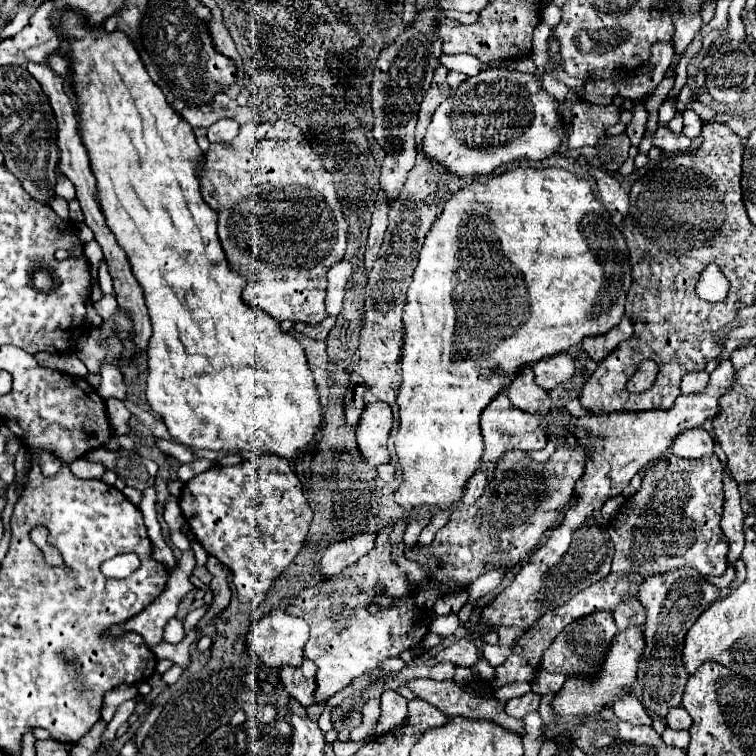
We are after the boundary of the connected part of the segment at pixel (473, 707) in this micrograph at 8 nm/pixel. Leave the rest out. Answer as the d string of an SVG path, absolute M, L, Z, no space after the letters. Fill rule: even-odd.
M412 678L406 682L406 686L420 698L420 700L426 700L428 704L436 706L440 712L444 712L446 716L464 716L464 718L470 718L470 720L488 720L492 724L498 724L502 726L504 730L512 732L512 734L518 734L520 738L526 734L524 730L524 720L516 720L512 716L508 716L504 712L504 702L496 700L496 698L482 698L482 696L472 696L470 692L466 692L462 686L458 686L454 680L444 680L444 682L438 682L438 680L430 680L430 678Z

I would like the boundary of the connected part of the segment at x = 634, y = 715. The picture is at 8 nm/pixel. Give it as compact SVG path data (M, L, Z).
M622 688L620 696L616 698L616 702L612 704L612 710L616 712L616 716L624 722L630 722L630 724L644 724L644 726L650 726L652 724L652 718L646 714L644 706L640 704L640 700L636 698L634 692L630 692L628 688Z

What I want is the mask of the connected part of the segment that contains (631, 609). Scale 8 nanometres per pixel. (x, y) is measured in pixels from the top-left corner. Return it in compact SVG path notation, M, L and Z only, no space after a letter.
M630 594L622 598L622 604L618 604L612 616L618 626L618 632L624 632L628 626L638 626L638 628L644 626L644 606L636 596Z

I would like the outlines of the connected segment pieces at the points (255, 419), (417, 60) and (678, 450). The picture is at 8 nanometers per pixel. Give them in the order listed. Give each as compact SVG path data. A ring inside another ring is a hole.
M62 12L60 18L56 18L60 24L60 32L66 36L66 42L70 42L70 52L68 56L72 58L72 88L76 92L76 100L78 100L78 118L80 118L80 134L84 140L84 146L88 148L88 156L90 156L90 164L92 164L92 172L98 180L98 196L100 196L100 206L104 208L106 216L108 216L108 226L112 228L116 242L122 246L122 250L126 252L134 276L140 282L142 290L144 290L144 300L148 306L148 314L150 314L150 322L152 322L152 338L150 338L150 346L148 346L148 364L150 364L150 372L148 372L148 388L146 388L146 396L148 396L148 404L152 406L154 412L158 412L170 432L170 436L174 440L178 440L184 446L190 448L208 448L208 450L220 450L224 454L238 454L238 452L264 452L264 454L276 454L288 460L298 462L300 454L304 454L308 448L312 448L312 454L316 454L316 442L318 442L318 432L322 428L322 406L320 406L320 396L316 390L316 380L312 376L312 370L306 362L306 354L302 344L282 332L280 324L276 324L272 320L272 316L258 312L254 308L248 308L248 304L244 304L244 300L240 300L240 292L244 292L244 284L248 284L244 280L244 276L232 272L228 268L224 250L220 248L218 236L216 236L216 212L212 212L212 208L208 208L204 204L202 192L200 192L200 182L196 172L200 170L202 160L202 152L196 144L196 138L192 134L192 126L180 118L180 114L168 104L164 92L152 82L152 78L148 76L144 62L138 54L138 50L134 48L134 44L130 42L130 38L116 30L112 34L102 32L100 28L88 28L82 18L78 18L78 14L74 12Z
M438 10L420 12L418 20L412 26L408 26L392 46L382 50L374 66L374 78L370 86L372 112L374 112L372 134L374 134L374 140L380 144L380 148L386 150L380 184L392 198L396 198L402 192L406 174L414 166L414 160L418 154L414 144L418 108L426 90L430 88L434 70L438 66L438 56L442 54L440 38L436 38L436 24L438 24L436 14Z
M692 428L678 434L668 450L678 458L702 458L702 456L712 456L714 454L712 448L714 444L708 432L704 428Z

